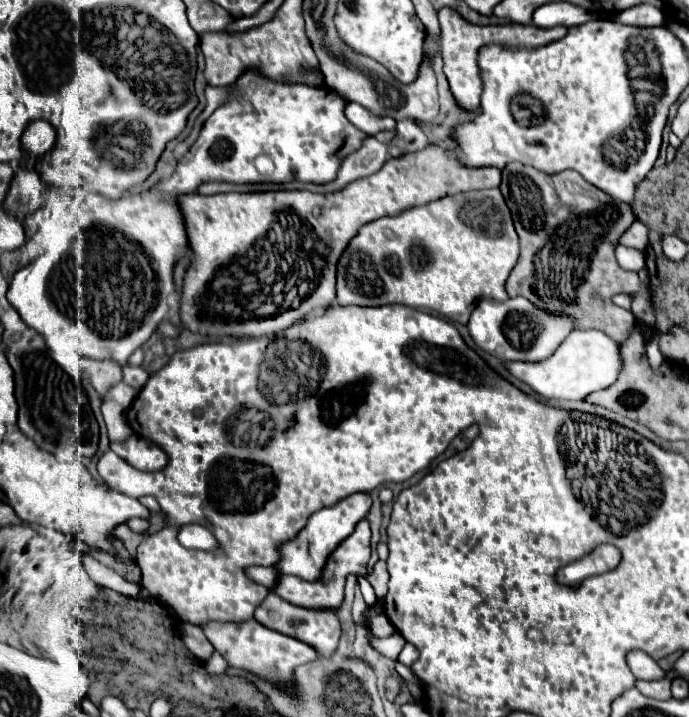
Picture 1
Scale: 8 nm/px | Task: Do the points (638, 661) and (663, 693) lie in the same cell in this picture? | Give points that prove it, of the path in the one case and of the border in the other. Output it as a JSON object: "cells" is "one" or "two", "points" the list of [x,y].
{"cells":"two","points":[[636,679],[645,681],[658,681],[662,680],[663,678],[666,678],[668,672]]}

